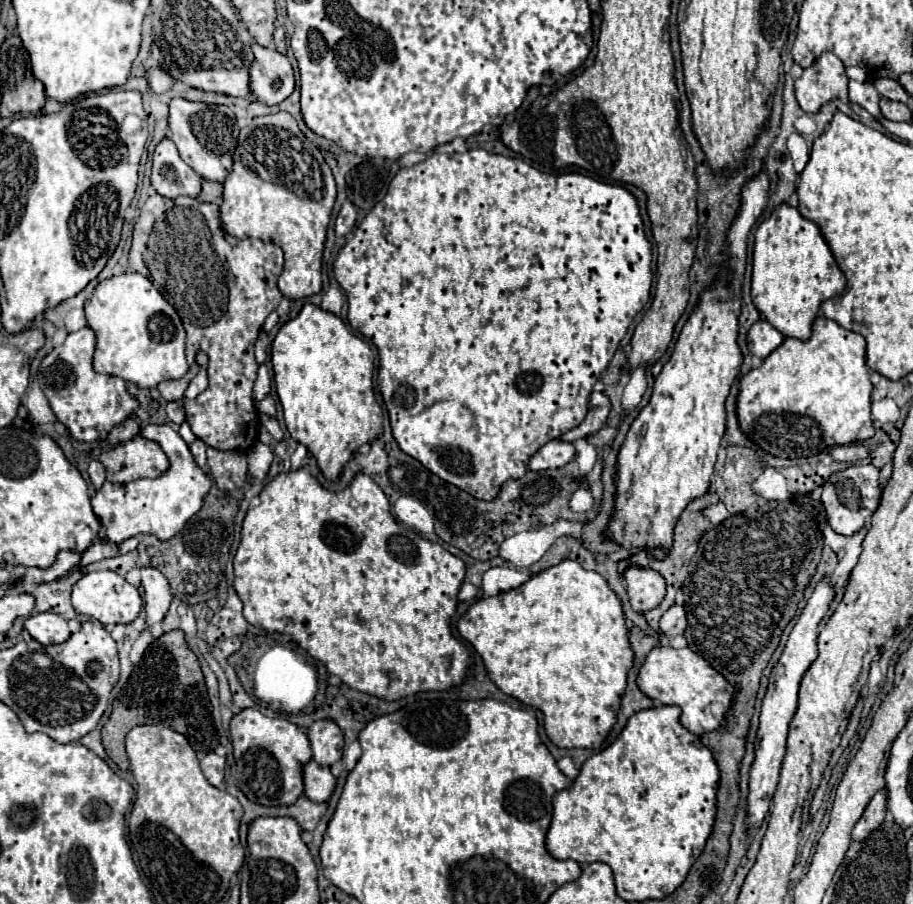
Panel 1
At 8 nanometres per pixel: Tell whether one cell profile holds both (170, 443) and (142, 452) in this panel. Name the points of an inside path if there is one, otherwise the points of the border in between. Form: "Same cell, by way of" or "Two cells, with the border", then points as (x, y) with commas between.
Two cells, with the border (106, 480), (112, 484), (124, 485), (137, 479), (159, 477), (168, 469), (169, 462), (160, 445), (145, 439), (140, 434)

